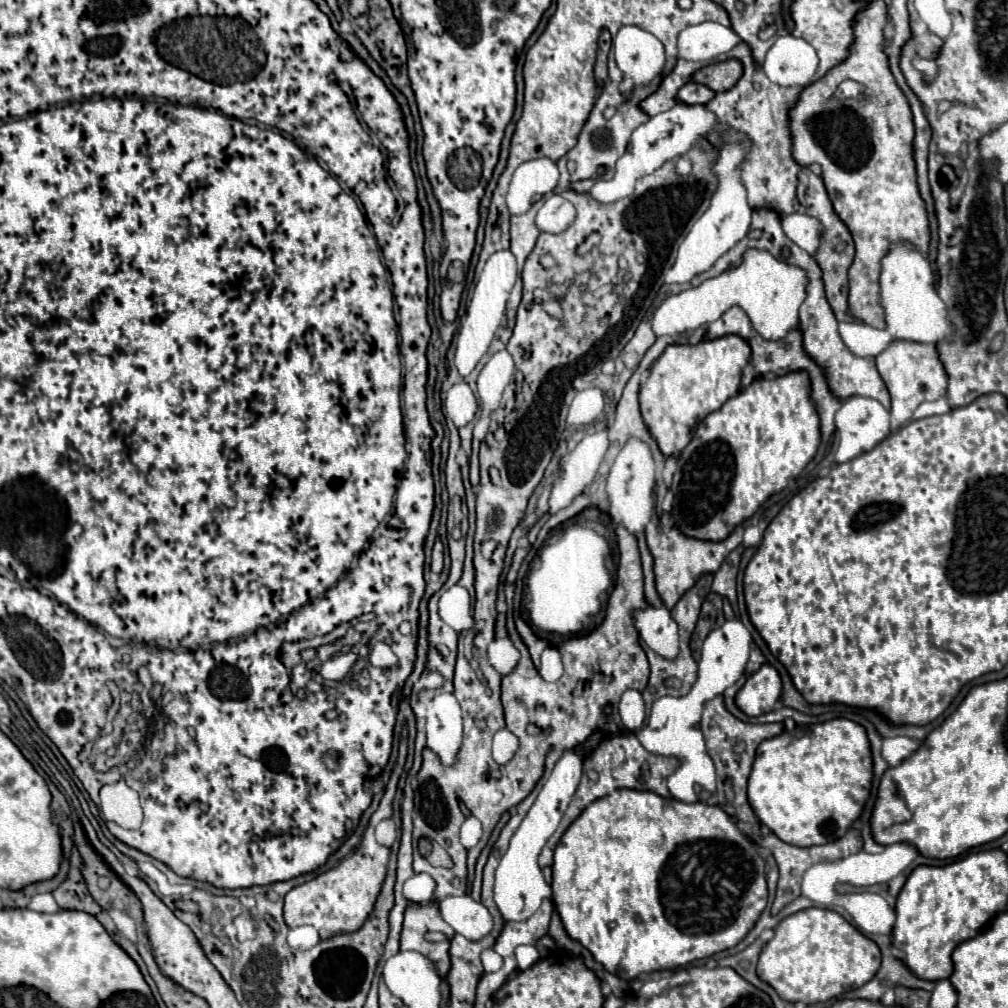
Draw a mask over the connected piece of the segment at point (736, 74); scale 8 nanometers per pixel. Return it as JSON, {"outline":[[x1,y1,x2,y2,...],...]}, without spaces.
{"outline":[[728,59,728,61,722,61,720,67,718,67,718,63,714,63,714,65,708,65,700,71,696,71,692,81,702,83,702,85,710,87,712,91,728,91,736,85,736,81,742,77,742,73,744,73,742,63,738,59]]}

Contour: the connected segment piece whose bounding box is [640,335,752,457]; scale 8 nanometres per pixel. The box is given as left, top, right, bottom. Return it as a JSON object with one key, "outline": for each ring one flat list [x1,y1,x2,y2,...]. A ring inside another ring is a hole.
{"outline":[[724,335,696,345,686,343,666,347,666,351,650,367,650,373,640,387,644,423,664,455,678,455,692,439,692,431,698,421,720,409,728,397,738,393,742,369,750,361,750,355,750,345,740,335]]}

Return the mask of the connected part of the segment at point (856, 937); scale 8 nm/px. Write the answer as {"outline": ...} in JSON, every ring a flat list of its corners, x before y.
{"outline":[[802,909,788,915,774,929,774,937,764,945,758,961,760,979,776,989,784,1001,822,1003,848,989,868,983,880,969,878,945,852,927,842,915,828,909]]}

